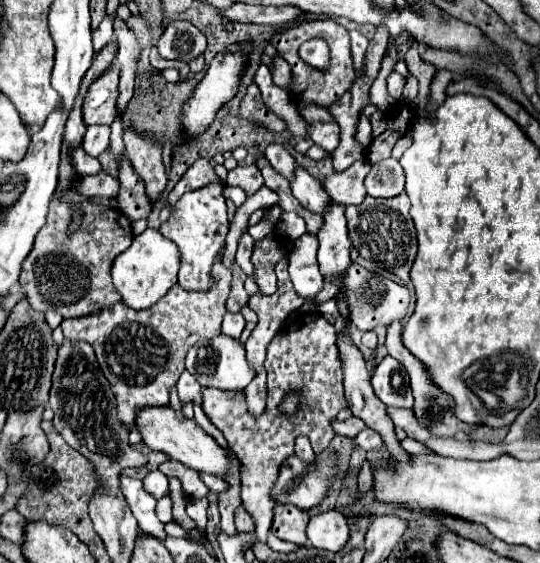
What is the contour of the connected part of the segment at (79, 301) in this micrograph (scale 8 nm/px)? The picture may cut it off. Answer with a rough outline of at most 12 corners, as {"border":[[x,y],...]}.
{"border":[[51,200],[19,284],[37,312],[121,302],[113,260],[133,242],[117,210]]}

